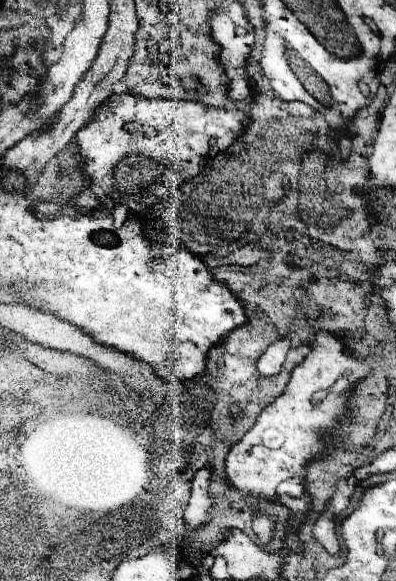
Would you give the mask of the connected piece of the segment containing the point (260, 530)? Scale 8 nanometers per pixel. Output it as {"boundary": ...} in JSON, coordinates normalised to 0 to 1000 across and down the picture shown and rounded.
{"boundary":[[[652,883],[646,893],[641,893],[641,917],[657,924],[657,931],[667,938],[677,938],[682,935],[682,924],[687,924],[687,897],[672,886]]]}

